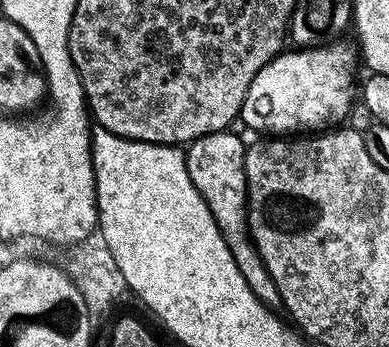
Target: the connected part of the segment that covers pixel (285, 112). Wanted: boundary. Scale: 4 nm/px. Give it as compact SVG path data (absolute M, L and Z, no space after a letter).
M330 42L316 48L297 48L293 52L285 50L267 66L263 66L247 90L247 98L241 107L240 123L261 132L257 134L268 134L273 138L285 138L290 134L320 134L340 125L348 117L355 101L354 89L352 92L349 87L353 84L353 71L359 67L358 53L341 43L345 42Z

